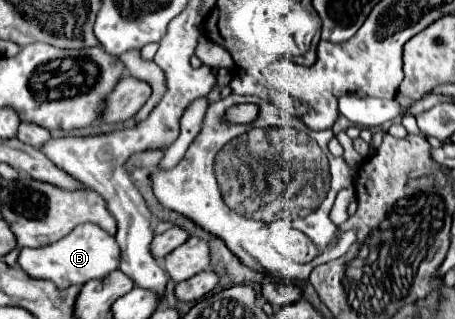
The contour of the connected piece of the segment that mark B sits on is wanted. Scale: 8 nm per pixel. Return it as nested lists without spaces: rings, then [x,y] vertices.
[[[80,223],[60,241],[38,249],[22,247],[18,255],[18,265],[32,279],[48,279],[58,289],[68,289],[72,285],[84,285],[92,279],[104,279],[108,273],[116,271],[120,265],[120,247],[116,245],[116,239],[104,233],[104,229],[100,229],[98,225]]]

